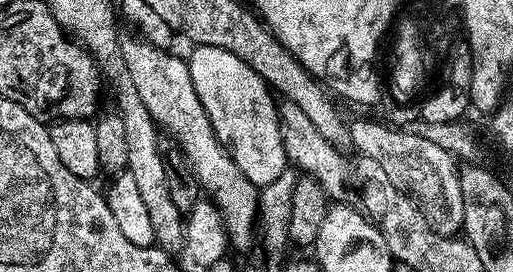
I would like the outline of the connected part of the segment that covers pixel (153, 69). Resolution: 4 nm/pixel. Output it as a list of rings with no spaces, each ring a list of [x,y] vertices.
[[[138,35],[124,36],[119,46],[125,67],[129,67],[129,75],[133,75],[133,87],[137,87],[137,95],[141,95],[141,103],[145,103],[156,126],[178,145],[200,190],[221,211],[228,242],[234,248],[235,245],[239,249],[249,248],[251,240],[257,237],[260,190],[244,175],[241,167],[235,165],[217,139],[209,115],[205,115],[205,107],[201,107],[201,99],[197,99],[197,91],[193,91],[186,60],[182,56],[174,57],[167,49],[158,49]]]

